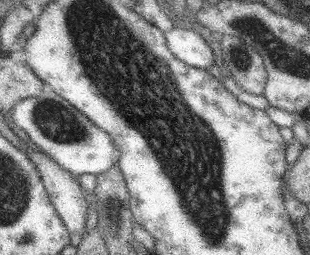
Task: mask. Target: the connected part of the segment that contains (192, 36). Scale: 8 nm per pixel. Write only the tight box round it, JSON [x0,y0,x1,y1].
[165,27,215,70]

